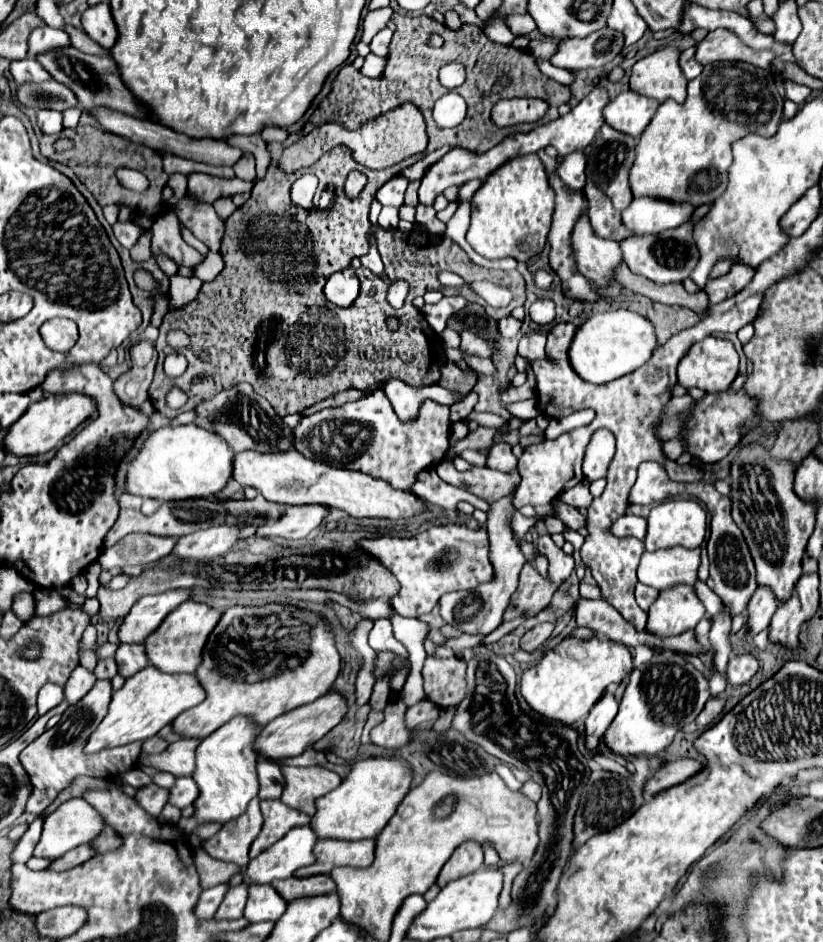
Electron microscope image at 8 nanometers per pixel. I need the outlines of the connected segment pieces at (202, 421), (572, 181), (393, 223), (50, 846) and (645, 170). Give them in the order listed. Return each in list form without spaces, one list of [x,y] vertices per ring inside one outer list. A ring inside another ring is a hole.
[[[238,383],[232,389],[220,391],[212,399],[196,405],[194,411],[194,423],[206,431],[220,435],[234,449],[234,453],[240,453],[240,449],[256,449],[258,453],[278,453],[280,449],[286,451],[292,447],[292,429],[282,423],[282,417],[276,415],[276,411],[264,397],[254,393],[250,383]]]
[[[582,151],[582,153],[572,153],[572,155],[564,157],[564,163],[560,165],[558,173],[560,173],[562,181],[570,189],[582,191],[584,189],[584,181],[586,181],[584,169],[586,169],[586,159],[584,159],[584,151]]]
[[[382,207],[380,217],[378,217],[378,223],[380,223],[384,229],[394,229],[394,227],[398,227],[398,221],[400,221],[398,211],[400,211],[398,207]]]
[[[82,797],[80,799],[70,799],[70,801],[62,803],[54,813],[50,813],[44,819],[42,837],[40,837],[40,841],[34,849],[34,857],[46,857],[46,859],[62,857],[70,849],[94,841],[104,831],[104,827],[106,827],[104,817],[90,803],[86,803]]]
[[[706,65],[700,77],[688,81],[688,97],[684,103],[676,103],[672,99],[664,101],[636,145],[636,161],[630,171],[630,187],[634,197],[660,197],[668,201],[686,201],[696,207],[704,203],[712,203],[718,199],[728,185],[728,167],[732,165],[732,143],[756,133],[762,137],[772,137],[778,131],[782,121],[782,97],[776,89],[774,75],[770,71],[758,69],[756,75],[742,71],[744,77],[734,79],[732,75],[724,73],[718,65]]]

